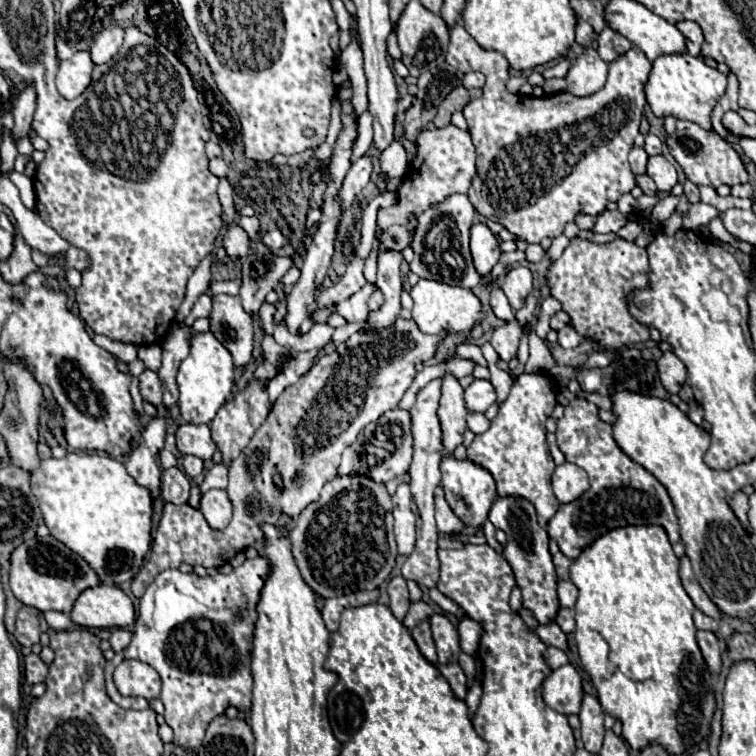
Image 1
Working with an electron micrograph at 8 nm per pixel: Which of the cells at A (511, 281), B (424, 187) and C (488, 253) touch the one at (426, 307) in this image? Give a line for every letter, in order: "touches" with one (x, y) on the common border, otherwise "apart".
A: apart
B: apart
C: apart

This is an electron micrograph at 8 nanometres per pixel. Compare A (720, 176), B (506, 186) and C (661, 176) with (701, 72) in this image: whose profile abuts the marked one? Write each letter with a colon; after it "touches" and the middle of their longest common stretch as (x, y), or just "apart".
A: touches (688, 121)
B: touches (646, 82)
C: apart

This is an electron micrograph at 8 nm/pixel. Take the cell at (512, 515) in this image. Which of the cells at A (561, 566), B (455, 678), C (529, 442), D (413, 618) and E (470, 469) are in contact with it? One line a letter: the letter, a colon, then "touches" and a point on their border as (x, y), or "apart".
A: touches (554, 567)
B: apart
C: touches (527, 500)
D: apart
E: touches (491, 507)

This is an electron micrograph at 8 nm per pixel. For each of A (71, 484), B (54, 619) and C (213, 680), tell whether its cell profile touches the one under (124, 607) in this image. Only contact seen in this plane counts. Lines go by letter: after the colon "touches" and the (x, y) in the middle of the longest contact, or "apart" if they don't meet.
A: touches (109, 584)
B: touches (72, 620)
C: touches (134, 620)

